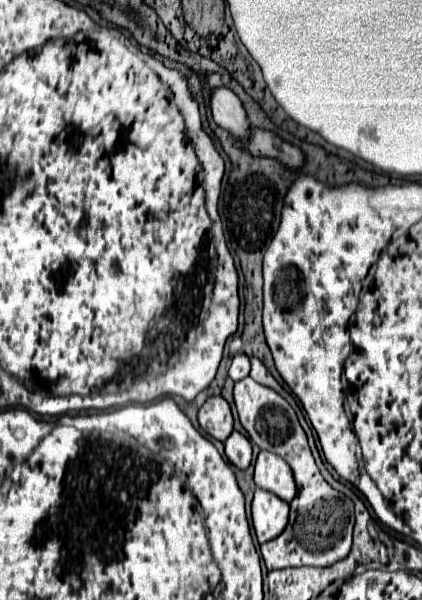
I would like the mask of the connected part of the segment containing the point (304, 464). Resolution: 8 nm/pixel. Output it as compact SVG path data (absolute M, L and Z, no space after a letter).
M250 376L236 382L234 404L240 424L250 434L250 440L262 450L282 456L290 464L298 488L298 494L290 504L290 522L286 530L278 538L260 546L266 568L278 570L288 566L332 566L334 562L344 560L352 546L354 504L348 496L336 492L322 478L294 408L278 392L254 382Z

